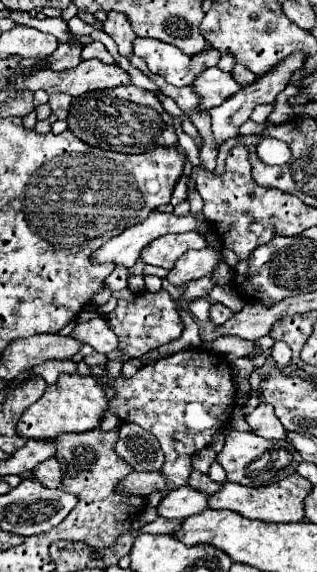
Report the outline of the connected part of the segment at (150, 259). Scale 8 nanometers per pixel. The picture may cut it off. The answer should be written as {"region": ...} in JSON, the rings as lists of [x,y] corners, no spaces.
{"region":[[[194,231],[180,235],[164,235],[160,239],[154,239],[150,245],[146,245],[140,259],[148,265],[164,267],[170,271],[180,255],[184,255],[190,249],[204,249],[204,247],[206,247],[206,239]]]}

